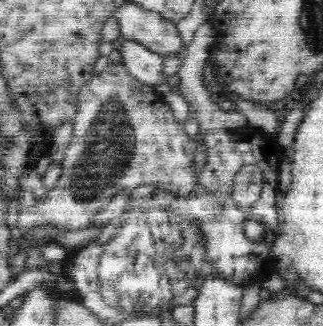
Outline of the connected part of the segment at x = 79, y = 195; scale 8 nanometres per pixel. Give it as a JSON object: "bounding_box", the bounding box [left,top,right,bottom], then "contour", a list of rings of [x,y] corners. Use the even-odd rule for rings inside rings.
{"bounding_box":[17,64,196,234],"contour":[[[108,64],[95,74],[92,87],[84,88],[79,95],[79,111],[75,118],[70,142],[61,161],[62,173],[54,187],[47,191],[44,201],[22,208],[18,213],[17,227],[23,234],[39,224],[51,224],[64,233],[89,229],[91,219],[103,205],[123,189],[135,189],[149,183],[186,196],[196,186],[196,145],[185,131],[184,125],[174,118],[173,109],[158,96],[154,87],[141,83],[127,71],[126,64]]]}

